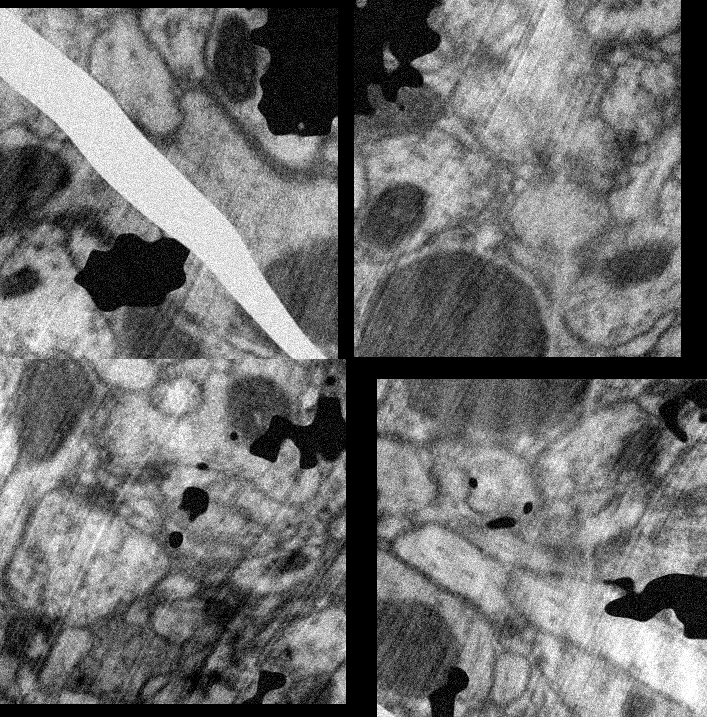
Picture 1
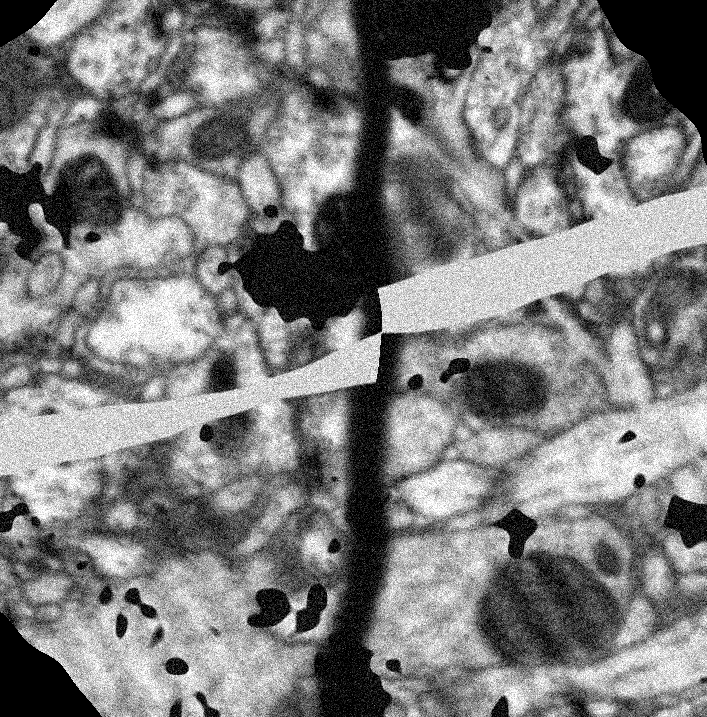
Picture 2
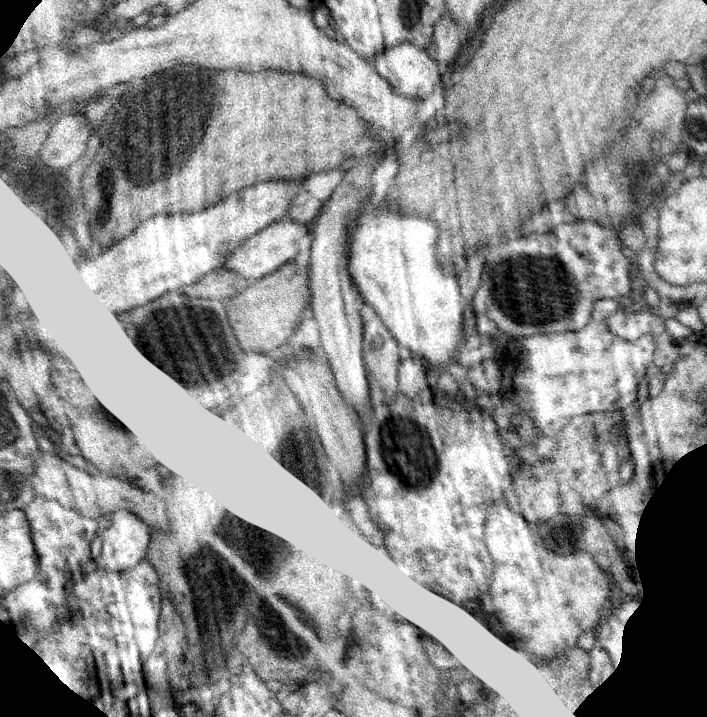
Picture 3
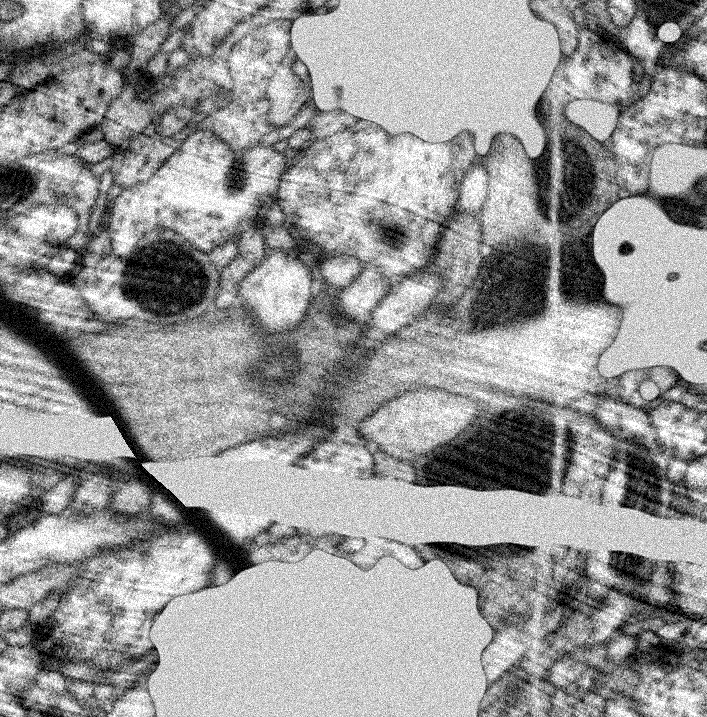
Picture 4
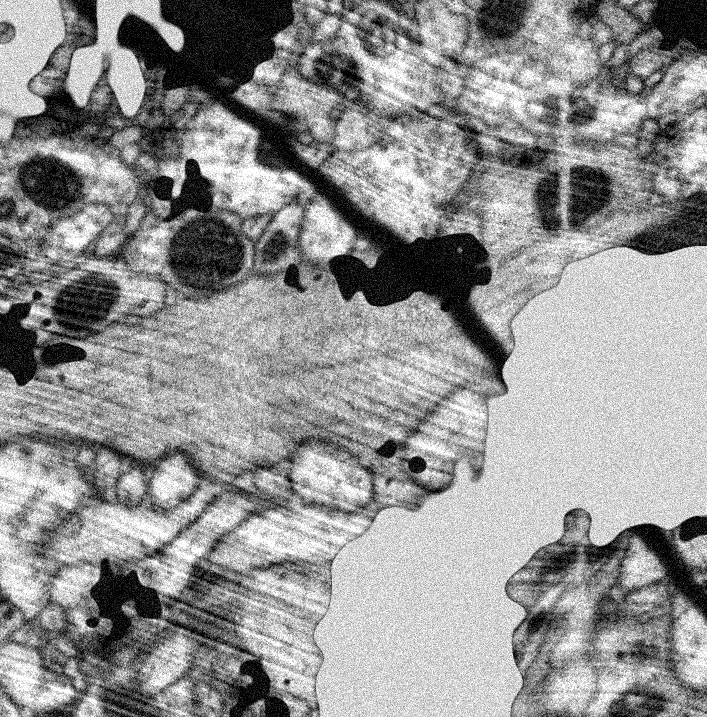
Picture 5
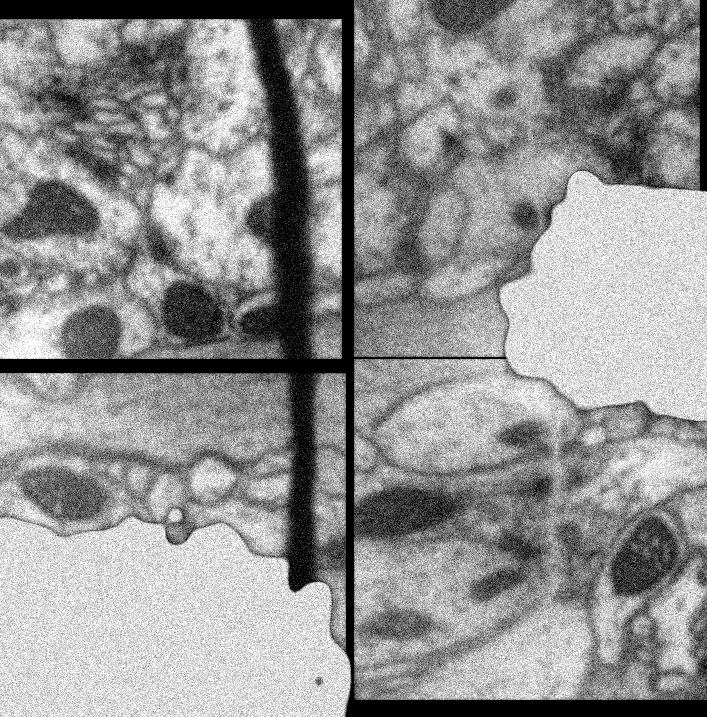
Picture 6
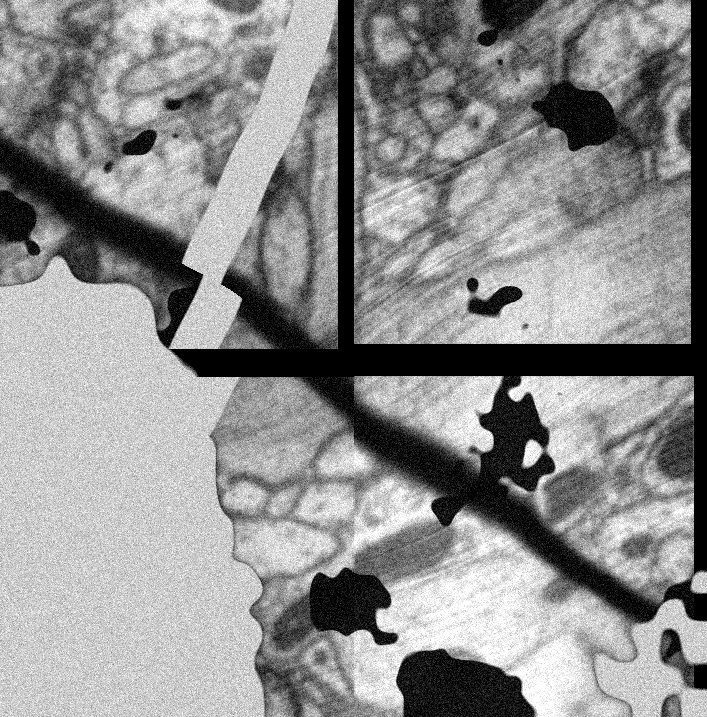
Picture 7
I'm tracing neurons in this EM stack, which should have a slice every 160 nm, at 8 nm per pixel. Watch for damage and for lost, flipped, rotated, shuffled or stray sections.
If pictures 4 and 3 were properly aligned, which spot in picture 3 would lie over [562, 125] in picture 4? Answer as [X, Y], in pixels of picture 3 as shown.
[330, 670]

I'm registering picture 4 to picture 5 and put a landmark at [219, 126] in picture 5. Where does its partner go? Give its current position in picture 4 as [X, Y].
[183, 159]

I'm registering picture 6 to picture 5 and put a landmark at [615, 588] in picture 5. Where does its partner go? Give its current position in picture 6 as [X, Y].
[582, 612]

